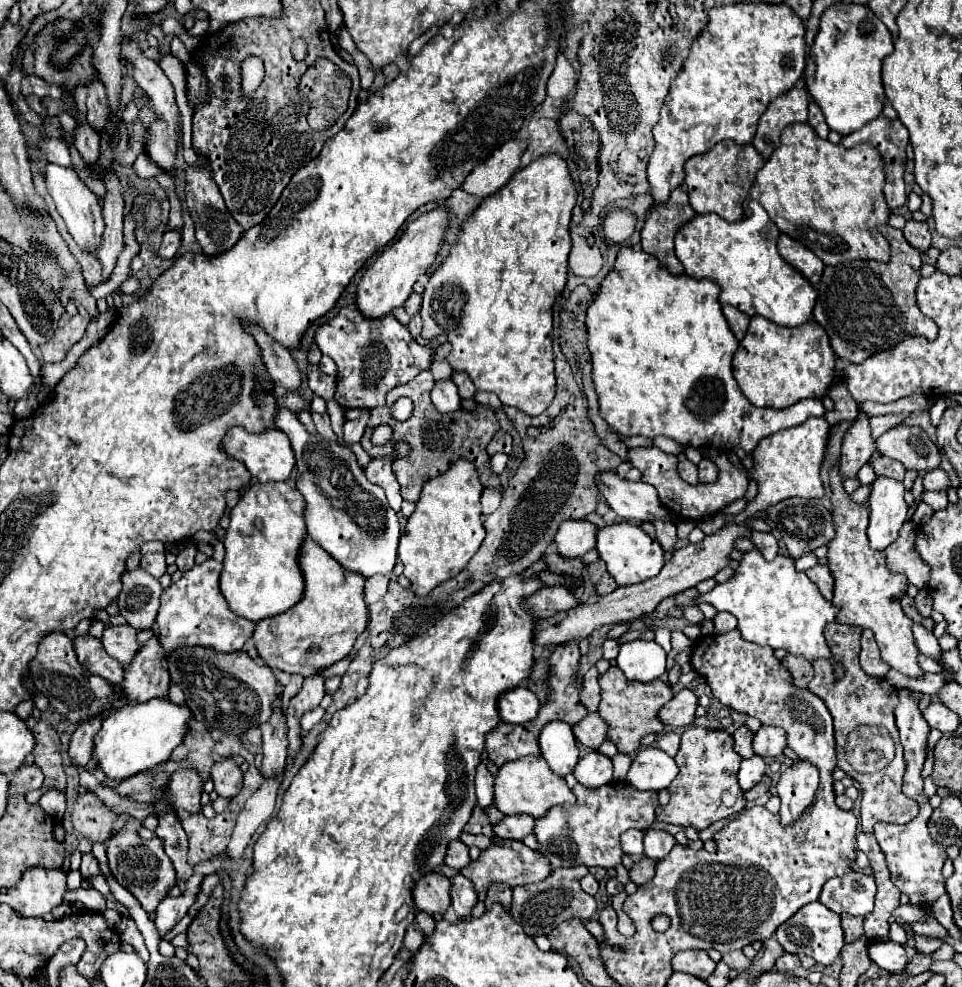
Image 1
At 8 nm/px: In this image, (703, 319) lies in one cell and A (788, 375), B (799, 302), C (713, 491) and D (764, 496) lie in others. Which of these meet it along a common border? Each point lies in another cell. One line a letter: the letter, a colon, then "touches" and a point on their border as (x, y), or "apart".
A: touches (748, 398)
B: touches (710, 281)
C: touches (717, 447)
D: touches (785, 429)

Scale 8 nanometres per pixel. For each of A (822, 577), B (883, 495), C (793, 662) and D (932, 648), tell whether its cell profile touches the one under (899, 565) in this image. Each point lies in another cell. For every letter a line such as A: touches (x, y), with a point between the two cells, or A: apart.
A: apart
B: touches (896, 538)
C: apart
D: apart

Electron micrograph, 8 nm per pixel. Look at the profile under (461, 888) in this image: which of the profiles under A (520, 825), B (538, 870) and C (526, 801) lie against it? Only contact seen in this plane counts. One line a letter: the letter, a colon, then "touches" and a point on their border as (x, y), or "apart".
A: apart
B: touches (469, 880)
C: apart

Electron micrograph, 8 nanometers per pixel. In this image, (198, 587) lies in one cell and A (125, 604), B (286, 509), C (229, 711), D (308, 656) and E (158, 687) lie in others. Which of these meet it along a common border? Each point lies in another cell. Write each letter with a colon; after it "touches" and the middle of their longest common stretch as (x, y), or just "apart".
A: touches (158, 608)
B: touches (226, 600)
C: touches (202, 647)
D: touches (253, 631)
E: touches (163, 652)

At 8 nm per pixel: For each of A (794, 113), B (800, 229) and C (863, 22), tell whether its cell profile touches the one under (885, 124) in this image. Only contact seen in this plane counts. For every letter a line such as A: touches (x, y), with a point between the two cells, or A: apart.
A: apart
B: touches (883, 166)
C: touches (863, 125)

